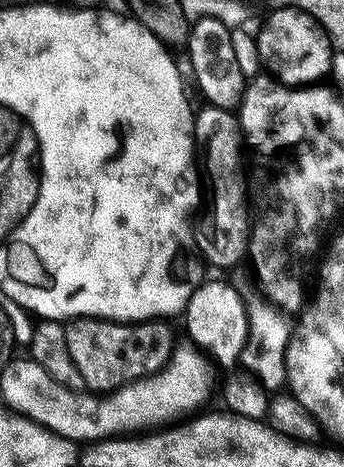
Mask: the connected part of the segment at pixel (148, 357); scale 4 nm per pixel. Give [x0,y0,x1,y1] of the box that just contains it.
[64,317,175,392]

